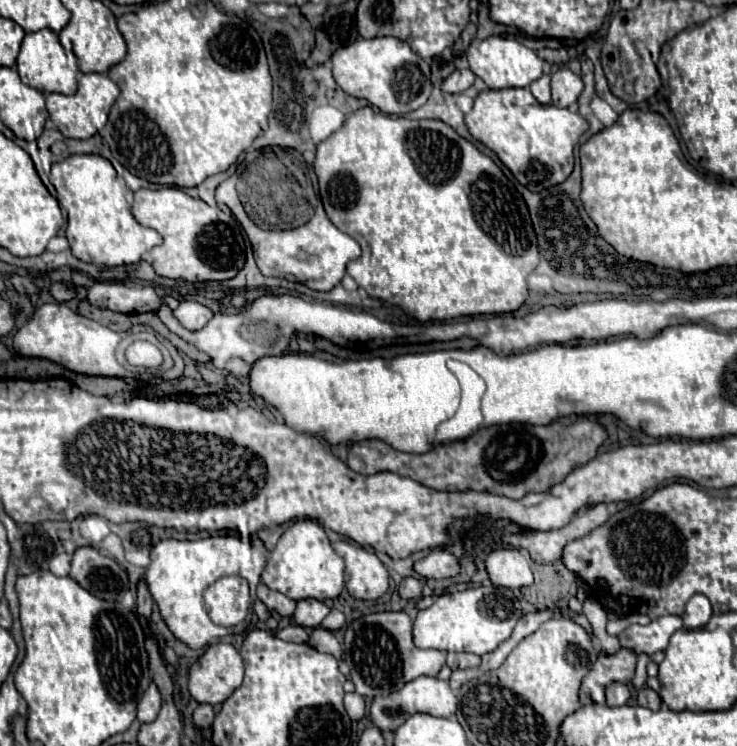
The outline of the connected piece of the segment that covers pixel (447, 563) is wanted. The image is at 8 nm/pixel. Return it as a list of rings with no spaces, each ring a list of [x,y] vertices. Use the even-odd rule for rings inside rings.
[[[433,549],[427,557],[417,561],[413,565],[413,569],[423,579],[449,579],[449,577],[455,577],[459,573],[459,563],[445,549]]]

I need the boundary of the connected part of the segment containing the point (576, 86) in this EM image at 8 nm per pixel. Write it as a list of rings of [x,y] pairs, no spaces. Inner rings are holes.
[[[561,67],[551,77],[551,91],[553,91],[553,105],[569,107],[569,105],[577,103],[581,91],[583,91],[583,81],[571,69]]]

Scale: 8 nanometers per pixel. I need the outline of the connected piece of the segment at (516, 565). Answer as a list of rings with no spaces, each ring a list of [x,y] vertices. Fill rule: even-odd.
[[[495,549],[487,555],[485,567],[493,585],[517,589],[533,583],[529,561],[517,549]]]

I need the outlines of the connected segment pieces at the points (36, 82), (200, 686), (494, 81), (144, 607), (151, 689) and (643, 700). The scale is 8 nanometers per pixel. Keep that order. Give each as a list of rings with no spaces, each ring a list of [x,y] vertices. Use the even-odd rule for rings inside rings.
[[[41,29],[37,33],[27,33],[21,43],[19,55],[17,56],[17,69],[19,77],[25,85],[41,91],[41,93],[75,93],[78,87],[77,58],[74,53],[66,53],[57,33],[51,29]]]
[[[211,643],[207,653],[189,669],[189,693],[197,703],[217,705],[229,699],[243,683],[243,659],[231,643]]]
[[[495,35],[487,39],[473,39],[467,49],[467,59],[471,71],[485,81],[489,89],[507,89],[507,87],[527,87],[543,75],[545,62],[537,53],[525,47],[515,38]]]
[[[141,581],[139,593],[137,593],[137,613],[147,617],[147,619],[151,619],[151,613],[153,613],[153,599],[151,599],[151,595],[147,591],[145,581]]]
[[[151,683],[151,685],[147,687],[147,691],[143,693],[141,703],[137,705],[137,719],[139,719],[141,723],[151,723],[151,721],[157,717],[159,709],[161,709],[161,703],[163,703],[163,701],[161,701],[161,693],[159,693],[157,685]]]
[[[649,687],[639,689],[637,699],[639,699],[639,705],[641,705],[641,707],[649,707],[651,711],[657,711],[657,709],[661,707],[661,699],[659,699],[659,695],[657,695],[653,689],[649,689]]]

